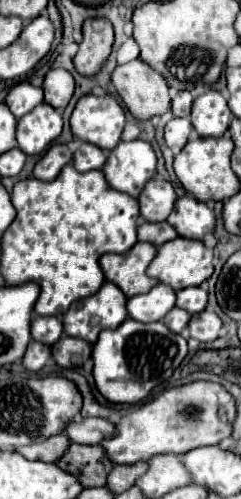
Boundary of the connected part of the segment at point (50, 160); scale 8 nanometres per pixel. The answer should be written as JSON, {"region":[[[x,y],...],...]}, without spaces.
{"region":[[[52,145],[34,167],[34,177],[54,181],[64,165],[72,163],[72,151],[66,145]]]}

